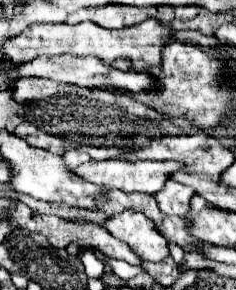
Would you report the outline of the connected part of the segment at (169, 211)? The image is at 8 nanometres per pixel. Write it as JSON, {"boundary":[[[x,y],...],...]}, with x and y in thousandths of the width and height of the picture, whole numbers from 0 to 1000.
{"boundary":[[[729,617],[703,624],[695,652],[669,659],[653,672],[669,714],[686,721],[686,734],[703,741],[763,741],[763,748],[788,748],[797,721],[805,721],[805,686],[822,672],[822,652],[771,638],[771,631],[746,631]]]}

